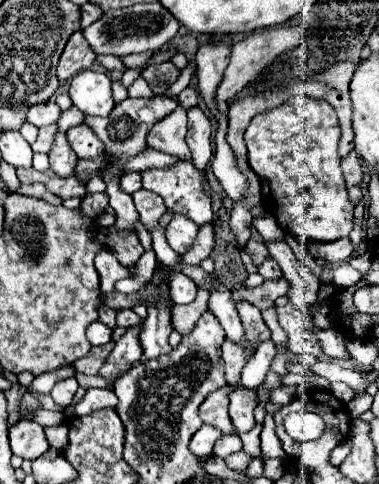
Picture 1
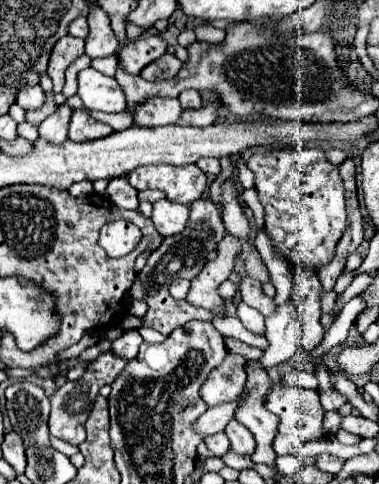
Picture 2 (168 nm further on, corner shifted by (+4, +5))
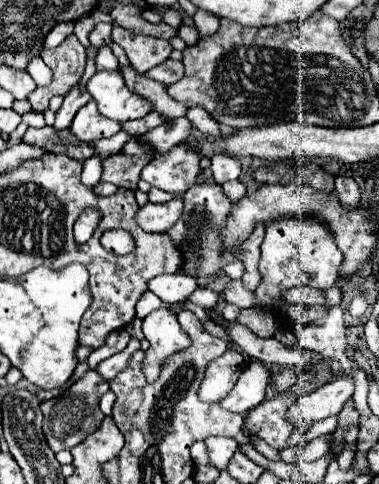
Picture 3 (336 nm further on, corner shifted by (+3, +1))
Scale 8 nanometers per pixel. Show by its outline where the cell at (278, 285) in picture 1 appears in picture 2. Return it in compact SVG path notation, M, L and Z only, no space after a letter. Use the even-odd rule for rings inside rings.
M201 197L195 203L189 205L191 209L191 217L189 217L189 225L183 233L175 235L175 237L167 237L161 241L161 247L157 247L151 257L147 259L145 269L137 275L131 291L129 291L129 299L145 299L149 305L149 311L141 318L142 327L153 328L163 335L169 335L175 327L185 325L191 319L201 319L201 321L213 321L219 315L213 315L213 311L205 311L200 307L193 307L187 301L175 301L169 295L169 285L171 281L179 275L179 277L187 277L193 279L201 267L207 263L207 253L215 251L217 243L223 239L223 235L227 233L221 221L221 213L217 209L217 205L211 203L209 197Z

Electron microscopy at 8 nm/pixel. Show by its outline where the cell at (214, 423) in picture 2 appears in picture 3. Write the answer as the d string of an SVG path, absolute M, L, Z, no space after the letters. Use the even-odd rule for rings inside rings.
M250 365L220 405L232 413L246 415L250 409L264 401L264 391L268 387L268 369L264 365Z

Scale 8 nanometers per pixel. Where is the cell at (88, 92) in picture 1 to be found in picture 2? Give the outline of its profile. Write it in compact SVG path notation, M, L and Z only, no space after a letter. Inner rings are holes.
M87 67L79 71L77 83L77 95L81 97L85 109L95 109L103 113L121 113L125 109L125 95L113 77Z

